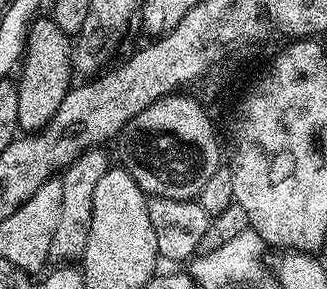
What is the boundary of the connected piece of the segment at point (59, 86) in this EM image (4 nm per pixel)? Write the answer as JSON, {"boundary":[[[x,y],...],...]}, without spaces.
{"boundary":[[[35,18],[26,32],[24,54],[20,60],[22,76],[17,76],[16,79],[20,97],[18,125],[26,133],[41,131],[49,125],[56,109],[60,109],[60,101],[64,101],[70,91],[70,75],[75,74],[71,36],[60,33],[60,28],[54,24],[53,18],[42,18]]]}

